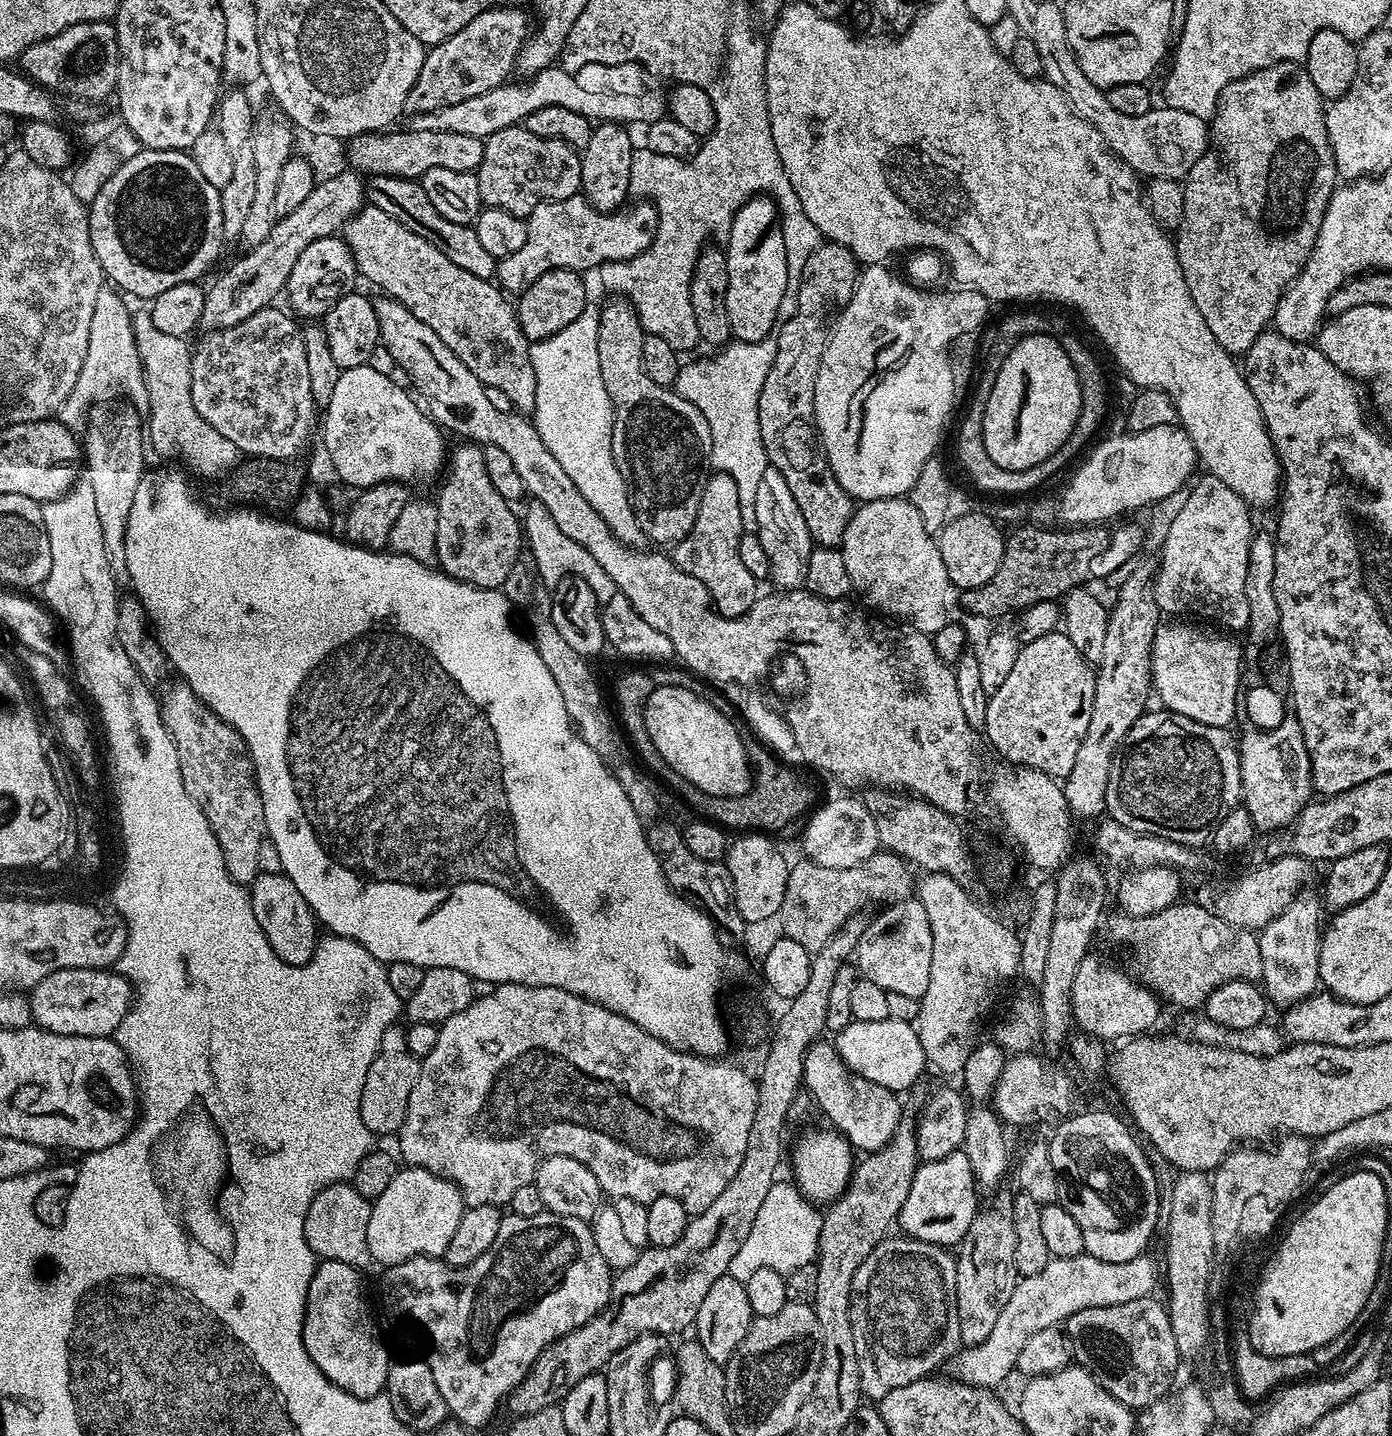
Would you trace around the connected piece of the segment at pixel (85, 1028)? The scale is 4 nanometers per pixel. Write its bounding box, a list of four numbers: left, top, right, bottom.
[28,968,132,1037]

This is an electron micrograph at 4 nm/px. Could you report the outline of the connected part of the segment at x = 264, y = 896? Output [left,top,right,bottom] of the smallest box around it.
[250,872,318,964]

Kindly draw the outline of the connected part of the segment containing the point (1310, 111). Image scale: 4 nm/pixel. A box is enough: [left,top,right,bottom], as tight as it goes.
[1175,60,1338,354]

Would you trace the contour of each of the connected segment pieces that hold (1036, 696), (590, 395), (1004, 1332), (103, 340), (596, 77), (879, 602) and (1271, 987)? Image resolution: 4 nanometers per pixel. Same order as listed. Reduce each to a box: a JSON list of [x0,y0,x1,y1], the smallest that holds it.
[[983,630,1096,778],[529,302,646,546],[947,1254,1158,1389],[58,286,142,429],[410,61,666,139],[842,496,958,634],[1258,890,1322,1010]]

